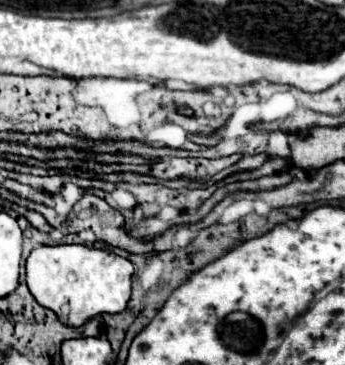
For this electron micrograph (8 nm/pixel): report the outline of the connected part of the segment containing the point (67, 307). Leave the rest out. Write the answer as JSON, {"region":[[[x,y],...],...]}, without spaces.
{"region":[[[39,245],[27,257],[27,285],[39,305],[57,313],[59,321],[79,327],[99,313],[119,313],[131,297],[133,263],[113,251],[87,245]]]}

